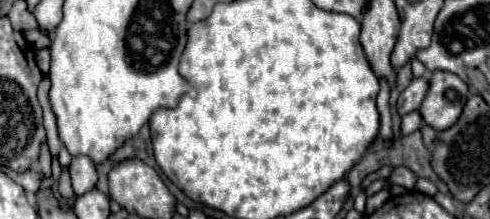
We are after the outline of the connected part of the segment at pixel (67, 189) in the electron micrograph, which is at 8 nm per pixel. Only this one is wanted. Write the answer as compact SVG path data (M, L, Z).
M62 170L62 176L60 176L60 180L58 180L58 192L60 192L60 196L62 196L64 200L70 200L70 198L74 196L72 186L70 186L70 174L68 174L66 170Z

